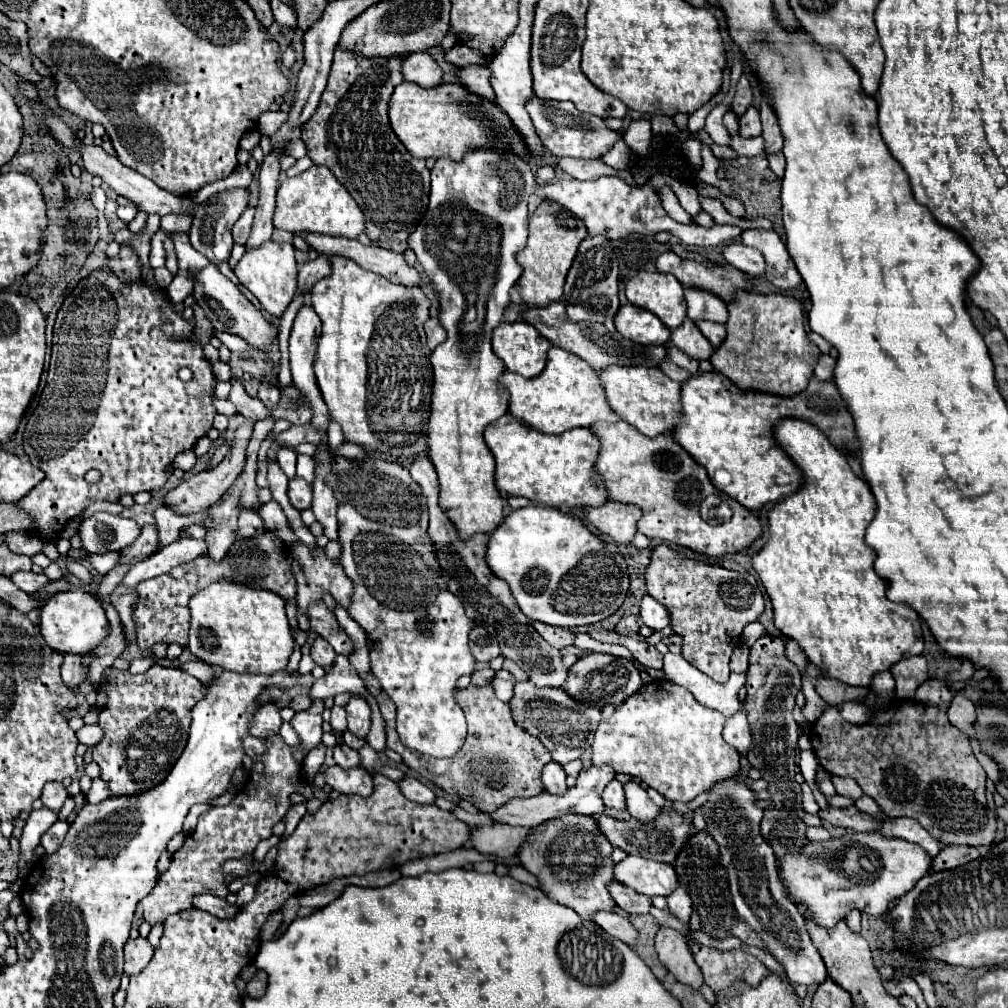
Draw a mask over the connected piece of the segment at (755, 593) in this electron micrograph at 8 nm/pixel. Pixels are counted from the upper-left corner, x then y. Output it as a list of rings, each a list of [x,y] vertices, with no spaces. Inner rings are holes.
[[[658,545],[646,567],[646,587],[650,597],[666,605],[670,627],[684,639],[682,657],[716,683],[726,683],[730,677],[730,655],[740,645],[744,627],[764,613],[764,597],[758,581],[750,573],[688,559],[668,545]]]

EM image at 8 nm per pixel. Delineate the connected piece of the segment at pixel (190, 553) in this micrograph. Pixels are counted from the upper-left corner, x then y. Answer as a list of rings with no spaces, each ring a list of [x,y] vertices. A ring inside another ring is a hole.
[[[190,537],[188,539],[176,539],[174,543],[162,547],[158,555],[152,555],[142,563],[132,565],[130,571],[122,579],[122,585],[126,589],[136,587],[140,581],[158,577],[162,573],[168,573],[172,567],[176,567],[184,561],[192,561],[192,559],[204,555],[204,553],[206,553],[206,543],[204,541],[190,539]]]

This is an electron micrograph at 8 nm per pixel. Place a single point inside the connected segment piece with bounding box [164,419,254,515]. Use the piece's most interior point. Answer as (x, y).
(200, 491)

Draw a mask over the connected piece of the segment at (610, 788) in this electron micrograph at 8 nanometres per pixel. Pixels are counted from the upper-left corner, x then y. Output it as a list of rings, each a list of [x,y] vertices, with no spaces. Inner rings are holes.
[[[610,781],[610,785],[606,785],[604,793],[602,793],[602,799],[604,799],[604,805],[606,807],[612,807],[616,811],[624,811],[624,789],[622,789],[622,783],[620,781]]]

